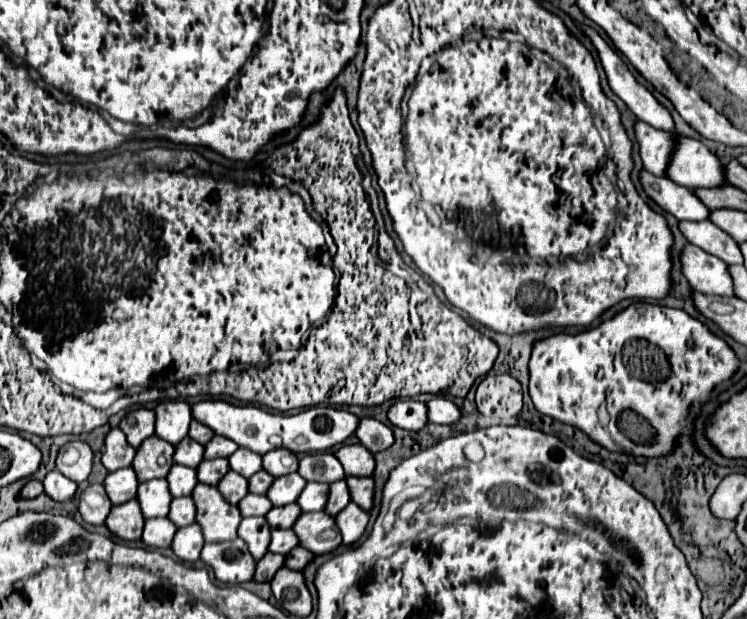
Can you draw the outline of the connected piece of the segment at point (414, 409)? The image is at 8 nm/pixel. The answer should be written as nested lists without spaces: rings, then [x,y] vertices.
[[[400,400],[396,402],[390,410],[388,410],[388,420],[392,426],[398,426],[398,428],[404,428],[404,430],[420,430],[426,422],[428,422],[428,416],[426,416],[426,404],[422,402],[416,402],[416,400]]]

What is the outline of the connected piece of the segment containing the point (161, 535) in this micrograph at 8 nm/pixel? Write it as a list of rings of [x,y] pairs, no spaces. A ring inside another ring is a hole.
[[[152,518],[144,522],[142,540],[154,548],[168,548],[176,534],[176,526],[168,518]]]

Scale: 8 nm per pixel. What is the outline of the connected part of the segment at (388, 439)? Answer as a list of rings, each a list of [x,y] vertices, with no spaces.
[[[360,418],[360,424],[354,432],[360,440],[360,444],[364,444],[370,452],[380,452],[392,446],[394,442],[394,434],[390,430],[390,426],[374,420],[374,418]]]

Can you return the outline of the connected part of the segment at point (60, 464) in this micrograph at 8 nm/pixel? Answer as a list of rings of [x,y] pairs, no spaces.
[[[74,440],[58,450],[56,468],[70,480],[82,482],[92,470],[92,450],[86,442]]]

